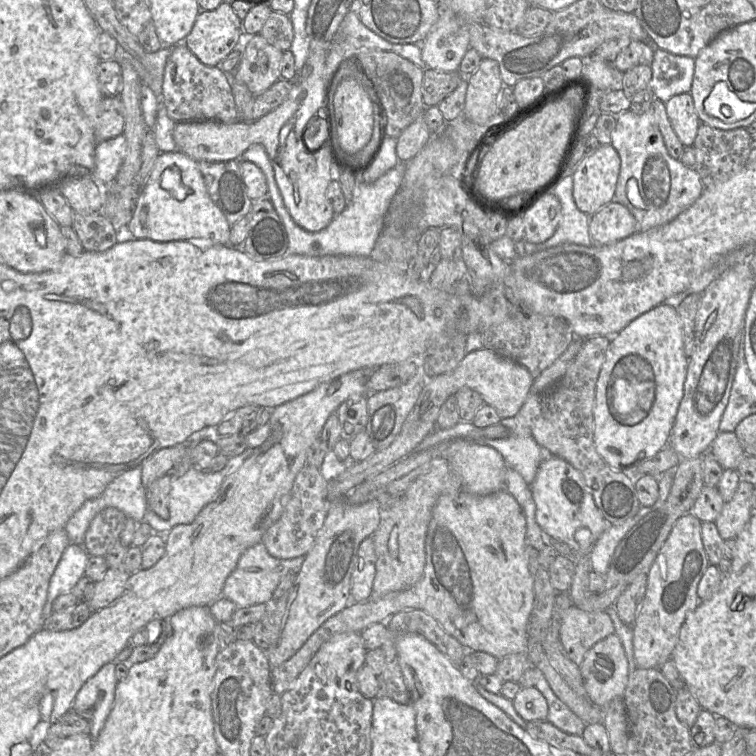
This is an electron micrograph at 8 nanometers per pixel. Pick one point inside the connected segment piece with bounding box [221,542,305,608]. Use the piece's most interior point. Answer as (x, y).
(257, 574)

